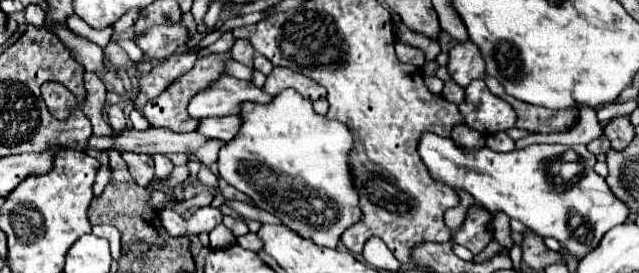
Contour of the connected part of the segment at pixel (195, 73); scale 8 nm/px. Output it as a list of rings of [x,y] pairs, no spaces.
[[[223,53],[223,55],[207,55],[203,59],[199,59],[195,63],[195,67],[185,73],[183,77],[179,77],[175,83],[171,83],[159,97],[151,99],[145,107],[143,107],[143,115],[145,119],[153,127],[165,127],[171,129],[175,133],[189,133],[189,131],[195,131],[195,125],[197,125],[197,119],[189,117],[189,113],[185,111],[187,107],[187,101],[191,99],[191,95],[195,95],[197,91],[205,89],[211,81],[215,81],[215,77],[219,77],[223,73],[223,61],[229,59],[231,55],[229,53]]]

